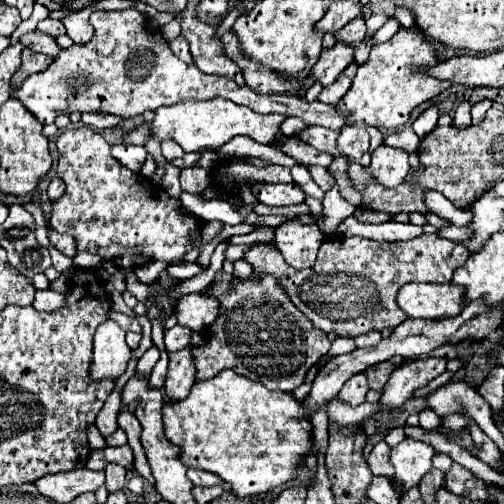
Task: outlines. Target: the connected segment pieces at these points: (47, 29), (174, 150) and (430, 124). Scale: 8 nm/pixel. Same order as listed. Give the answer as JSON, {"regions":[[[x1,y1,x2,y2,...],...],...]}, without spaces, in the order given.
{"regions":[[[46,17,44,21,40,21,40,23,38,23,38,31,48,33,50,37,64,35,64,27,62,27,62,23,60,23,58,19,50,19,50,17]],[[164,141,162,143,162,155,166,157,166,159,176,159,176,157,182,157,184,155,184,151,182,151,182,147,178,145,178,143,174,143,174,141]],[[430,107,412,123,412,129,418,137,426,137,436,127,436,121,438,121,438,107]]]}

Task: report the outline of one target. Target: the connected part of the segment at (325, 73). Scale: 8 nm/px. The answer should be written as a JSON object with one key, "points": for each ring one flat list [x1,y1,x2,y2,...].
{"points":[[336,43,332,49,324,49,320,53,318,63,310,71,310,75,320,85,330,85,338,79,338,75,344,71,348,63,354,61,354,49,348,43]]}

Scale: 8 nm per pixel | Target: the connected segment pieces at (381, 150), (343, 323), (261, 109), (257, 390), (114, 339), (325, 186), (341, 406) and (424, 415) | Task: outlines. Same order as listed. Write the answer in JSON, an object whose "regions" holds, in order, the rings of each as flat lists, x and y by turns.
{"regions":[[[380,145,372,153,372,163,368,167,350,163,348,173,350,173,354,187,362,191,362,187,366,187,366,183,370,181,378,181,390,189,398,187,408,175,408,171,410,171,410,163,408,163,408,153,404,149]],[[426,233,416,239,402,241,402,243,378,243,378,241,370,241,364,237,336,235,334,239,326,239,320,245,314,267,302,269,302,271,294,271,284,261,282,253,270,245,254,245,244,257,252,265,254,271,266,271,266,273,278,275,278,279,282,279,282,285,286,287,286,291,290,291,292,303,314,323,314,327,318,327,326,333,332,331,338,337,358,337,368,331,382,331,384,327,394,329,402,321,406,321,408,315,396,303,398,289,412,281,416,281,416,283,450,283,454,271,458,267,462,267,466,263,466,259,470,257,470,251,462,243,448,241,438,235,426,235]],[[136,9,94,11,90,15,90,23,96,31,86,45,72,45,62,51,46,71,30,75,14,93,14,97,18,97,42,125,54,123,58,115,70,115,72,111,96,111,130,119,144,111,156,111,162,105,174,105,184,99,206,101,214,97,226,97,262,115,296,115,302,117,306,125,322,125,328,129,340,129,346,125,346,115,338,115,336,105,326,105,322,101,308,103,304,97,294,95,258,95,246,85,238,87,232,79,208,75,194,65,190,67,182,63,176,55,172,55,170,47,166,47,162,31]],[[222,371,206,383,192,385,190,395,182,403,164,401,162,413,166,437,182,449,182,463,186,463,186,467,204,469,218,475,230,485,230,491,242,499,262,495,296,479,298,469,304,465,304,459,312,449,312,423,294,395,270,391,262,383,250,381,234,371]],[[104,321,94,335,94,361,90,365,92,379,120,377,130,361,130,347,124,341,126,333,116,321]],[[310,167,310,175,314,177,314,181,318,183,318,187,326,193,326,191,330,191,332,187,334,187,334,179,332,179,332,175,324,169,324,167]],[[338,397,330,401,328,407,328,417,334,419,334,423,342,423,342,425,350,425,350,423,362,423,362,419,372,417,374,413,378,413,380,407,378,403,362,403,358,407,350,407,348,403,342,403]],[[430,409,420,411,420,427,422,429,428,429,428,431,436,429,436,421,440,421,440,417,434,411,430,411]]]}

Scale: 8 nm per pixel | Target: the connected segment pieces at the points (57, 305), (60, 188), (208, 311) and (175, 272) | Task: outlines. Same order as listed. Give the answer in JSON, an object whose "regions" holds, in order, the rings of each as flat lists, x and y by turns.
{"regions":[[[36,291,36,299,34,299,34,309,36,311,58,311,66,305,66,297,62,293,56,293,56,291]],[[54,177,52,179,52,183,50,183,50,187,48,187,48,199,50,201,56,201,56,199,60,199,62,195,64,195,64,183,62,183,62,179,58,179,58,177]],[[182,295,176,301,174,315,180,325,206,331,210,321,214,321,214,315,218,315,218,303,202,295]],[[178,263,178,265,170,265,168,273,170,277,176,277,176,279,190,279,202,273,202,267,198,263]]]}

